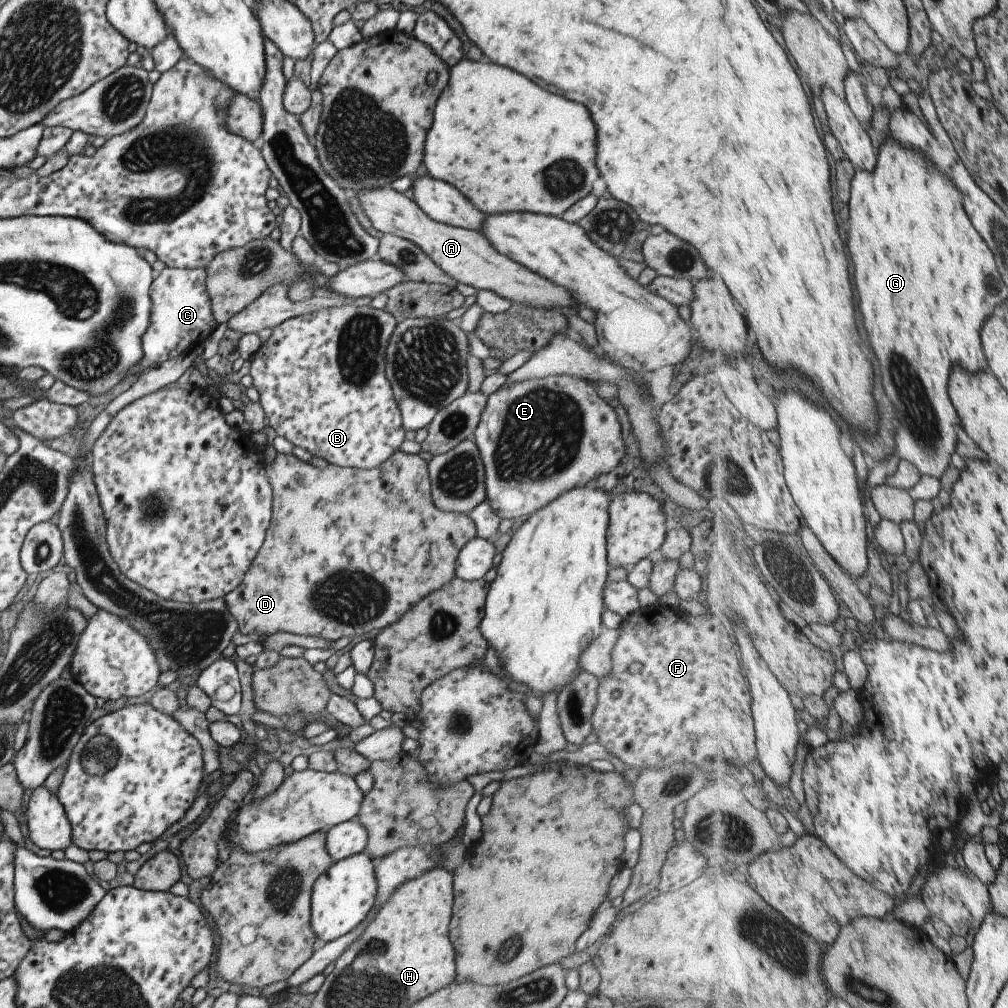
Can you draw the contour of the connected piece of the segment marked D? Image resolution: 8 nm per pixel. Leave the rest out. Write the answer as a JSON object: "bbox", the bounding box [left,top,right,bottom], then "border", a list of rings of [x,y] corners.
{"bbox":[223,450,476,640],"border":[[[401,450],[395,451],[385,462],[381,462],[379,466],[370,469],[360,469],[351,467],[340,467],[328,464],[323,469],[318,469],[307,462],[303,462],[291,453],[277,453],[273,461],[269,464],[263,464],[265,468],[265,478],[271,486],[271,518],[269,518],[269,526],[265,532],[265,538],[255,554],[255,558],[251,560],[249,568],[245,570],[241,582],[235,586],[231,592],[223,596],[225,608],[227,612],[233,616],[237,630],[241,634],[262,635],[266,638],[277,632],[289,632],[290,634],[301,636],[321,636],[323,640],[339,640],[339,638],[347,638],[363,636],[364,634],[376,633],[383,627],[389,626],[399,620],[399,616],[403,616],[423,597],[435,590],[439,590],[443,584],[447,584],[449,580],[455,577],[453,566],[455,566],[455,558],[459,554],[459,548],[471,538],[476,536],[475,524],[469,518],[469,515],[455,511],[437,510],[432,503],[430,493],[430,480],[427,474],[427,463],[417,454],[409,455]]]}

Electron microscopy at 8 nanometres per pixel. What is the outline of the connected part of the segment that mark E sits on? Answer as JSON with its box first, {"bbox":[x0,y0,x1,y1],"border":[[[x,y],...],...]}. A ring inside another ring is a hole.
{"bbox":[473,375,623,519],"border":[[[549,375],[541,378],[533,378],[533,380],[523,380],[519,383],[508,383],[501,385],[495,392],[486,398],[486,405],[480,414],[479,422],[473,430],[473,439],[477,447],[481,462],[484,468],[485,483],[485,502],[491,506],[491,510],[503,519],[519,518],[519,516],[527,516],[547,502],[551,502],[553,498],[557,498],[559,494],[571,490],[573,486],[585,486],[589,480],[593,480],[599,474],[607,474],[611,472],[617,462],[623,456],[623,441],[621,441],[621,428],[617,421],[617,414],[603,399],[597,396],[595,389],[587,384],[585,379],[578,379],[572,375]]]}

